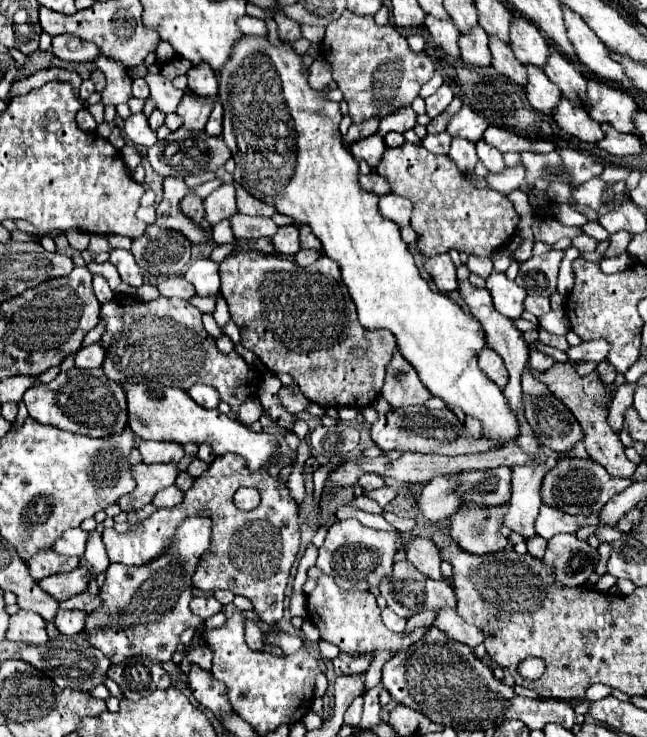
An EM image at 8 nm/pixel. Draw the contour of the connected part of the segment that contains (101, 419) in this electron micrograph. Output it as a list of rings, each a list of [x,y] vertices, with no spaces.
[[[70,368],[68,372],[60,372],[52,382],[26,390],[24,404],[34,420],[42,424],[52,424],[60,430],[88,434],[92,438],[102,438],[126,428],[124,390],[120,384],[112,382],[102,368]]]

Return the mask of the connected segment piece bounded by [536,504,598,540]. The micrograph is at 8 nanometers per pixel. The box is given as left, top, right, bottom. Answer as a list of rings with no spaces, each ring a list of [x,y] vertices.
[[[546,504],[540,506],[540,514],[536,518],[536,534],[550,540],[556,534],[576,534],[578,528],[598,524],[598,514],[592,516],[568,516],[556,508]]]

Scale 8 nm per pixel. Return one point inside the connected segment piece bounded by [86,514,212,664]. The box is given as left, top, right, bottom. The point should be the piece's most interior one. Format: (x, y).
(144, 610)

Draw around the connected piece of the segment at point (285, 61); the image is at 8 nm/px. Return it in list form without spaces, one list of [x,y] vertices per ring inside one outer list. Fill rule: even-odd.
[[[242,36],[218,76],[218,98],[224,106],[222,138],[232,150],[236,170],[234,182],[244,186],[252,196],[276,206],[280,214],[294,218],[296,224],[308,222],[312,232],[320,238],[328,258],[336,260],[342,270],[342,280],[358,308],[358,320],[368,330],[386,328],[396,336],[404,358],[416,368],[422,384],[432,396],[442,398],[448,406],[460,406],[482,422],[482,432],[488,438],[512,440],[518,434],[518,422],[508,410],[506,398],[498,386],[478,366],[478,352],[486,346],[486,336],[476,318],[466,314],[456,302],[444,294],[428,288],[420,276],[408,244],[400,238],[400,228],[384,218],[378,210],[374,192],[366,192],[358,184],[358,162],[344,146],[338,124],[342,120],[340,104],[328,100],[326,90],[312,90],[308,84],[308,70],[302,66],[302,56],[286,42],[270,44],[266,36]]]

